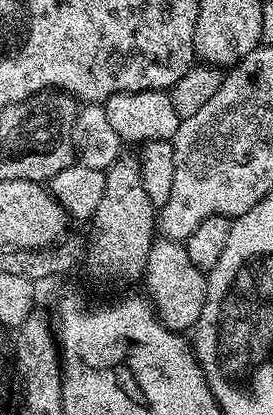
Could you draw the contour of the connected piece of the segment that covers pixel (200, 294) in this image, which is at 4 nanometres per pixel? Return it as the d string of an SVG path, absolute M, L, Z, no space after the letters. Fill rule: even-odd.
M165 236L155 237L146 261L145 293L150 304L162 322L170 330L179 332L193 331L200 320L200 312L204 312L204 296L206 295L207 271L196 268L188 256L185 245L181 241Z

